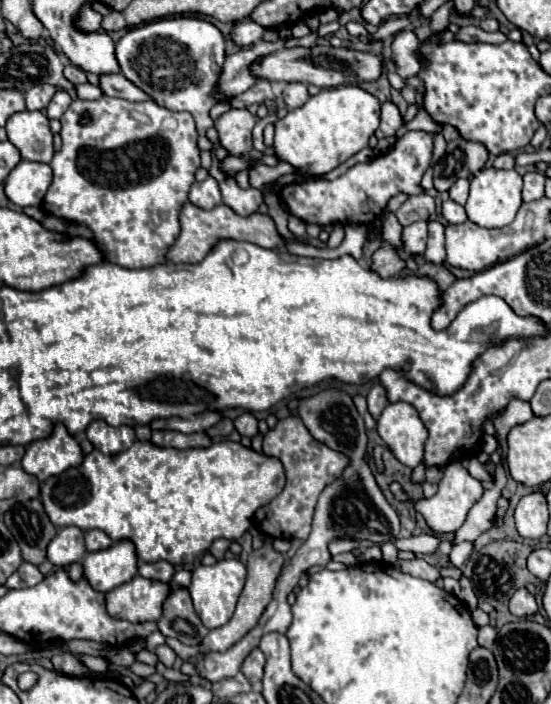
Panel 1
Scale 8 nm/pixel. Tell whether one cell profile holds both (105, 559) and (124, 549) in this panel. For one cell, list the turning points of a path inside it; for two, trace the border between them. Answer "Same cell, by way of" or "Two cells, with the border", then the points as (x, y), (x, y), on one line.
Same cell, by way of (114, 554)

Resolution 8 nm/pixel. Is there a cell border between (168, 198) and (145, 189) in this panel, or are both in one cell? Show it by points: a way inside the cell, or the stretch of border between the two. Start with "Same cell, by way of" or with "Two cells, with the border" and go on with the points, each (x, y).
Same cell, by way of (159, 185)

